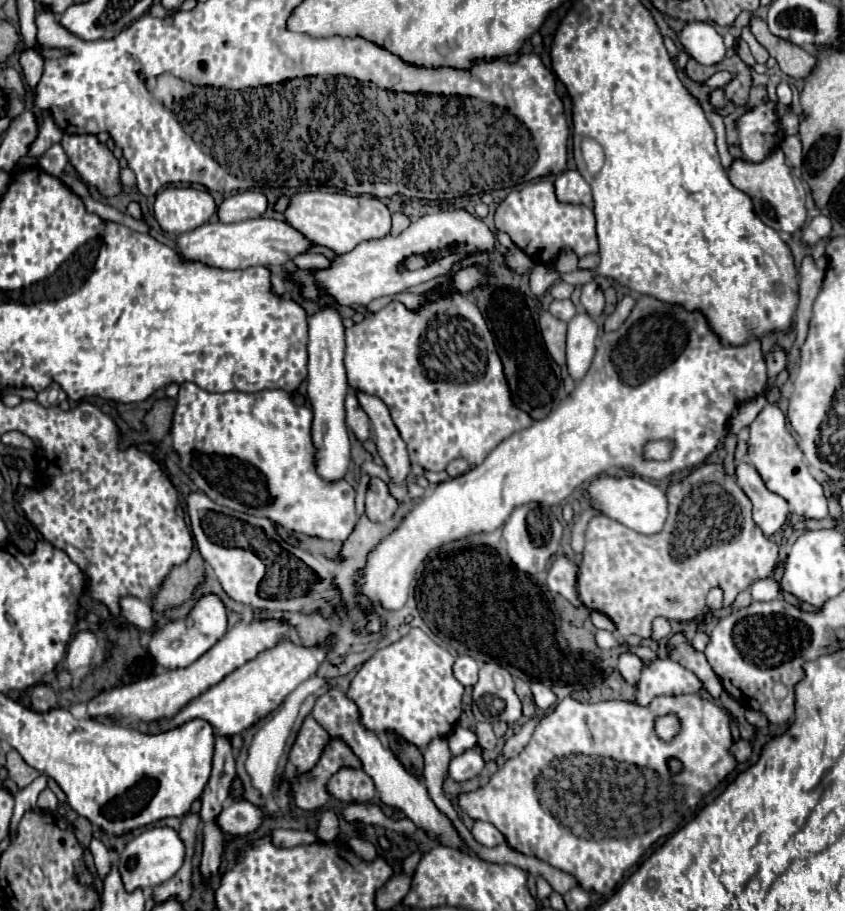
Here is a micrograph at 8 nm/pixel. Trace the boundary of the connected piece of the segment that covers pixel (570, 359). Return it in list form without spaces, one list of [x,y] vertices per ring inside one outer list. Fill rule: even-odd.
[[[585,312],[577,314],[569,322],[567,330],[567,370],[569,376],[579,382],[595,356],[595,338],[597,338],[597,324]]]

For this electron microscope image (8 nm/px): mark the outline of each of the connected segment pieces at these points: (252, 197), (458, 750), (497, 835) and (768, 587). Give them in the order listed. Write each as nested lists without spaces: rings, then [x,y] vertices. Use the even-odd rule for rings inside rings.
[[[237,192],[223,200],[217,208],[221,222],[243,222],[251,218],[261,218],[269,208],[269,200],[261,192]]]
[[[455,726],[453,732],[447,736],[447,740],[449,740],[449,750],[451,750],[453,756],[461,756],[467,750],[477,746],[475,732],[467,730],[467,728],[461,728],[461,726]]]
[[[475,822],[475,826],[471,828],[471,834],[481,846],[487,846],[487,848],[495,848],[501,842],[505,842],[503,834],[489,822]]]
[[[763,578],[751,586],[751,596],[753,600],[763,600],[763,602],[781,598],[781,584],[775,578]]]

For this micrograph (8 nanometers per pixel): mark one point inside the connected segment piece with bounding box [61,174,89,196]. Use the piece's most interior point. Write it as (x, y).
(78, 187)

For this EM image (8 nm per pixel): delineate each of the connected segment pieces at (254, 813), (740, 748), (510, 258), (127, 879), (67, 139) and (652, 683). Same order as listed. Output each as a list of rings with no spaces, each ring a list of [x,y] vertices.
[[[239,798],[239,800],[227,802],[223,806],[223,810],[215,818],[215,824],[225,834],[251,834],[259,828],[261,818],[263,818],[263,814],[257,806]]]
[[[745,740],[735,742],[735,748],[731,748],[731,752],[735,752],[735,758],[739,762],[749,762],[749,758],[751,758],[751,748],[749,748],[749,744]]]
[[[511,246],[507,248],[507,252],[503,254],[503,260],[505,260],[505,266],[511,268],[515,274],[527,274],[531,268],[533,268],[533,262],[527,254],[523,254],[517,246]]]
[[[149,828],[143,830],[139,836],[135,836],[131,842],[127,842],[125,850],[119,856],[119,874],[123,880],[123,886],[127,892],[133,892],[137,888],[153,888],[157,884],[167,882],[183,864],[185,846],[179,840],[177,832],[171,828]]]
[[[65,134],[61,140],[71,166],[87,186],[113,198],[121,194],[121,166],[113,152],[93,134]]]
[[[661,658],[643,668],[643,694],[651,700],[655,696],[683,696],[699,694],[703,682],[679,662]]]

